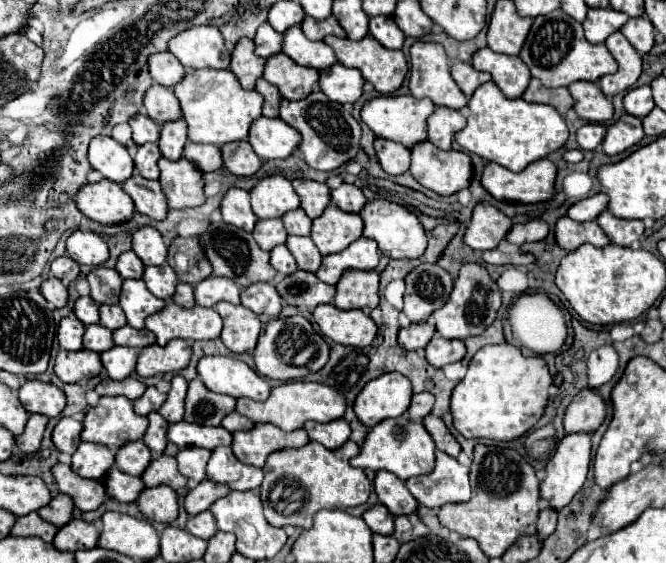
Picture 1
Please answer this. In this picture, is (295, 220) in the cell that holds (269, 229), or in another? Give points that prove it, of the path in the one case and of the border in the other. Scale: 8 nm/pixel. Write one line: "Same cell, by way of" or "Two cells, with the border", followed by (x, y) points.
Two cells, with the border (282, 218), (283, 224), (285, 225), (288, 235)

